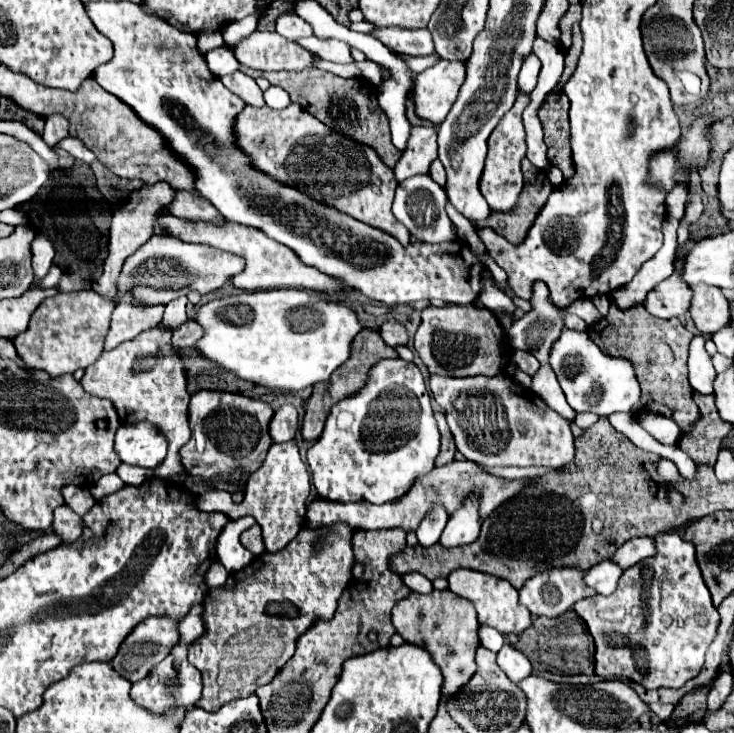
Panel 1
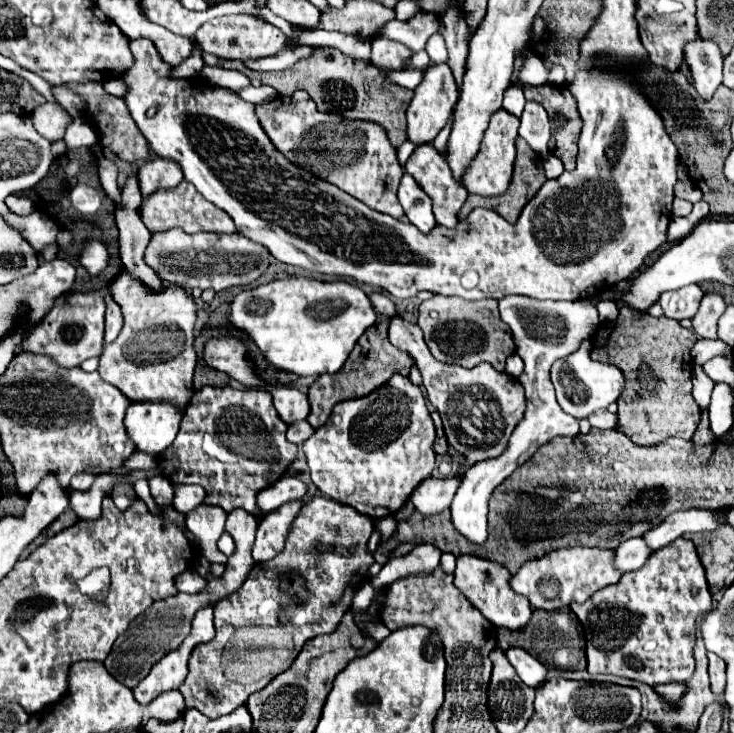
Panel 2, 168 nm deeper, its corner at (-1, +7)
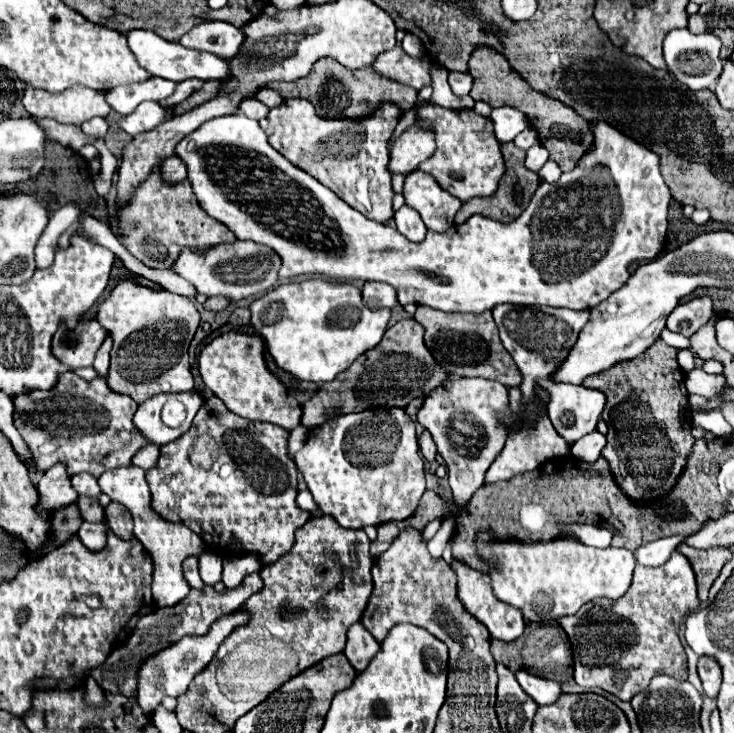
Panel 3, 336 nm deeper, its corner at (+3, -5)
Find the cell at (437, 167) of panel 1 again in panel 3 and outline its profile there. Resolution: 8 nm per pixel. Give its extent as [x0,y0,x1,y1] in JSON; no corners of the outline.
[449,72,471,96]

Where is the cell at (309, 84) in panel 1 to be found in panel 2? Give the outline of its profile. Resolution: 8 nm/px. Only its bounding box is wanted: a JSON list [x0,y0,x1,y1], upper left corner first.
[223,48,413,148]

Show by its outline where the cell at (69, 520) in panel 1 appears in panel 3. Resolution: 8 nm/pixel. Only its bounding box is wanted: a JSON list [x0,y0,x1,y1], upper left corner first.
[77,498,105,522]

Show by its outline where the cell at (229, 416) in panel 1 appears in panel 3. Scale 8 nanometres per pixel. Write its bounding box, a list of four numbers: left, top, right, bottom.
[147,396,311,566]

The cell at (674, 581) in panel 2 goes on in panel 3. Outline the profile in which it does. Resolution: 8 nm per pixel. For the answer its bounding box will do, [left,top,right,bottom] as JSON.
[557,552,699,702]

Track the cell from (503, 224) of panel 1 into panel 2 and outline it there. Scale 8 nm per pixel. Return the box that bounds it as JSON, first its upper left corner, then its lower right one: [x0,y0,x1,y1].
[459,138,547,222]

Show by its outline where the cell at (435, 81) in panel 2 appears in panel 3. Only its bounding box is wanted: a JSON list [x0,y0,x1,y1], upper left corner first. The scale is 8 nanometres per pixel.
[389,128,435,174]

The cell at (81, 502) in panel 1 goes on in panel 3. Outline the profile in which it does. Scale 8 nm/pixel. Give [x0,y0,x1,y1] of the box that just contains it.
[71,472,101,498]

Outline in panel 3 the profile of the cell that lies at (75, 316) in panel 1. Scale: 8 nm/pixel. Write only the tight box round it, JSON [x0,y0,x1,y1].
[53,320,107,368]

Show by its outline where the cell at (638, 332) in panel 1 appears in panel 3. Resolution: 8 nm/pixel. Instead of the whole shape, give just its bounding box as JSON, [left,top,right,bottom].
[583,340,695,504]

